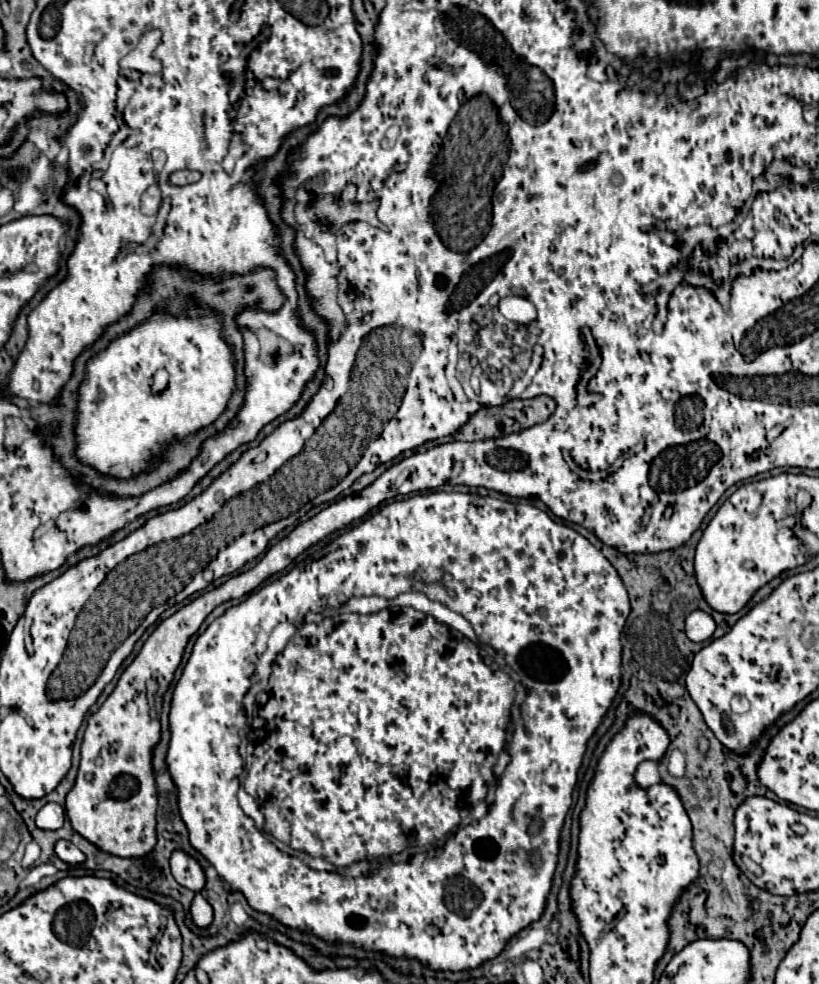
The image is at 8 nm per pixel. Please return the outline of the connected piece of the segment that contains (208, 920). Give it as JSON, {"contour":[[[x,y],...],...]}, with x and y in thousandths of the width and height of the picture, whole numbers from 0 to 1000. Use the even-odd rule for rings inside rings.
{"contour":[[[242,908],[232,920],[232,930],[234,930],[234,938],[242,942],[242,944],[254,944],[259,940],[259,922],[256,918]]]}

